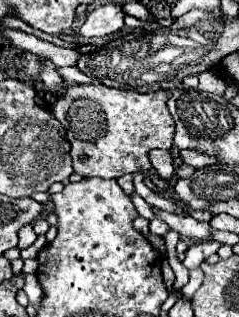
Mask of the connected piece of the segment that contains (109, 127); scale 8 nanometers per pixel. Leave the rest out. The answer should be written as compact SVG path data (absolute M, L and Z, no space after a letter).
M90 82L84 86L70 86L64 90L64 94L52 104L52 114L66 126L70 144L72 144L72 162L74 172L84 178L120 178L130 172L148 172L150 170L150 158L148 152L152 148L172 148L172 136L174 136L174 120L166 108L168 94L166 92L148 92L140 94L136 90L116 90L108 88L100 82Z

